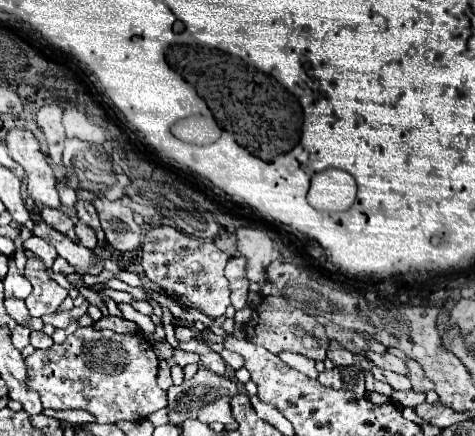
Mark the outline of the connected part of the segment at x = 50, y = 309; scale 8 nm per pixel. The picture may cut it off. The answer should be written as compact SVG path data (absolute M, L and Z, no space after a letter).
M38 256L28 258L24 268L24 278L32 284L32 294L24 300L26 308L30 310L30 316L44 316L54 314L62 300L68 296L68 290L58 286L46 272L44 262Z

